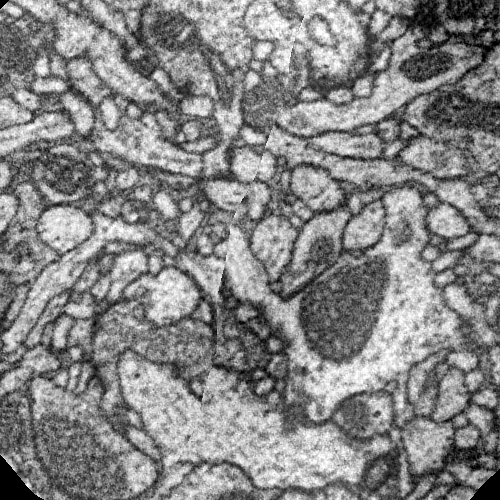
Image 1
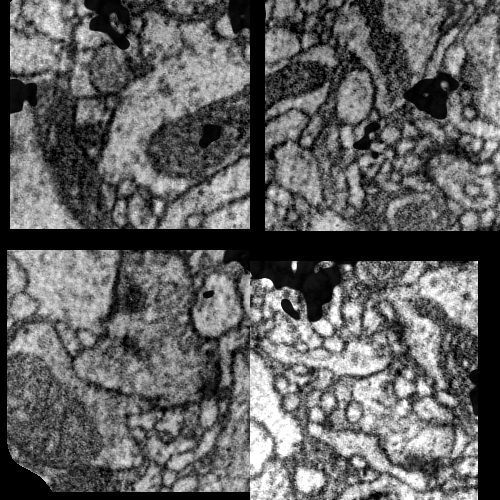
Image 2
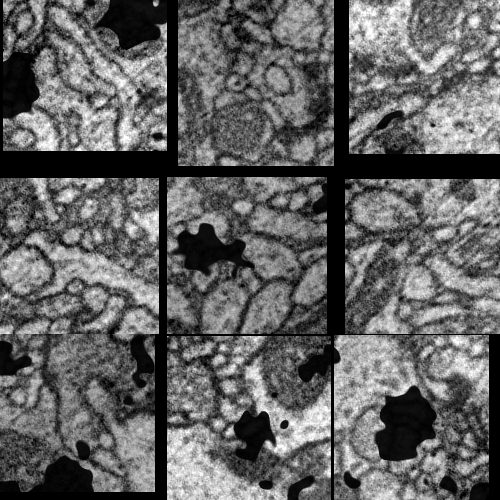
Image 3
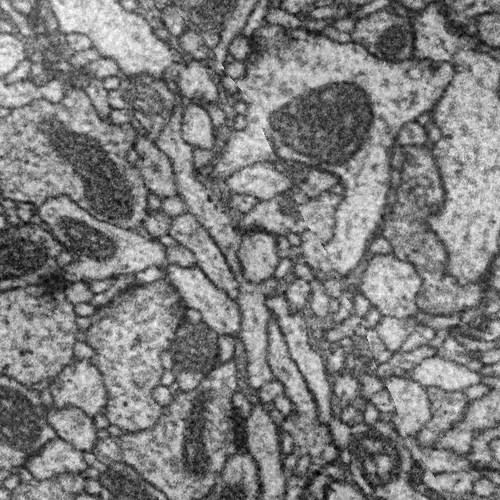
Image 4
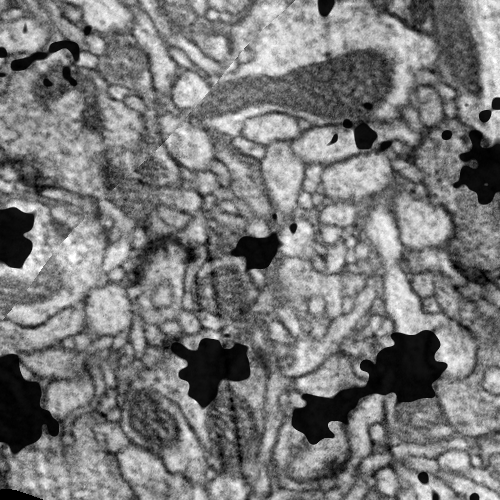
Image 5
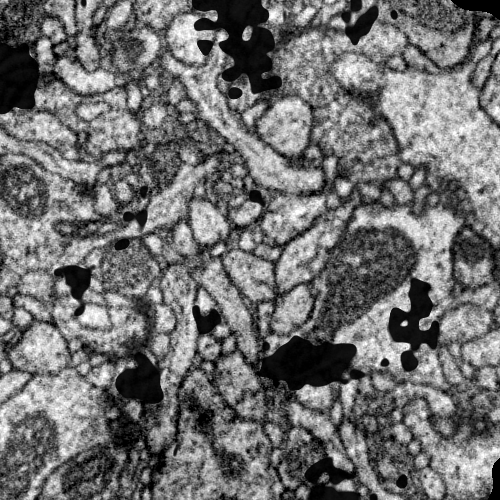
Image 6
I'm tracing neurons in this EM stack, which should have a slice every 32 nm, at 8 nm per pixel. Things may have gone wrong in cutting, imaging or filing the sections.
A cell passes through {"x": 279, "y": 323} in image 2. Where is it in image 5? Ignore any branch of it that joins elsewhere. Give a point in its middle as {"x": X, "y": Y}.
{"x": 353, "y": 283}

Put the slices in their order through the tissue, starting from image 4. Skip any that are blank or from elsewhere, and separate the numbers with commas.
4, 1, 6, 3, 5, 2

